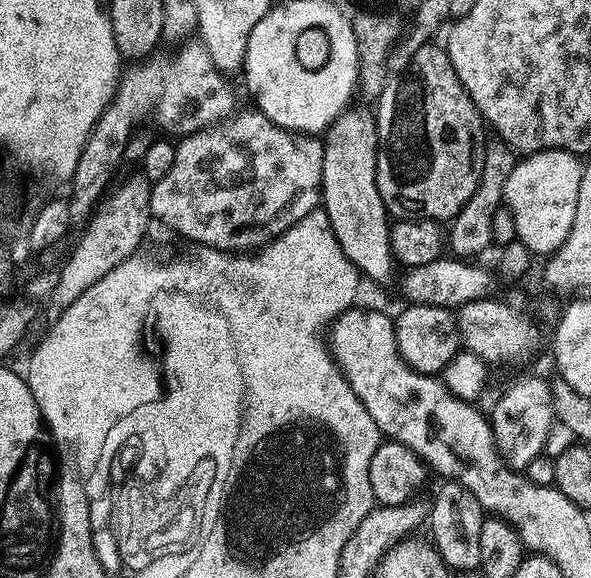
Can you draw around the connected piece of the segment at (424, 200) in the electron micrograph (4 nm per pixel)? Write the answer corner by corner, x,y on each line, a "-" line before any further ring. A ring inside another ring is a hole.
419,46
402,75
386,88
385,93
377,100
377,122
379,124
377,189
388,212
396,220
454,219
456,213
465,205
465,201
473,197
481,181
489,131
477,105
473,105
465,85
461,85
442,46

